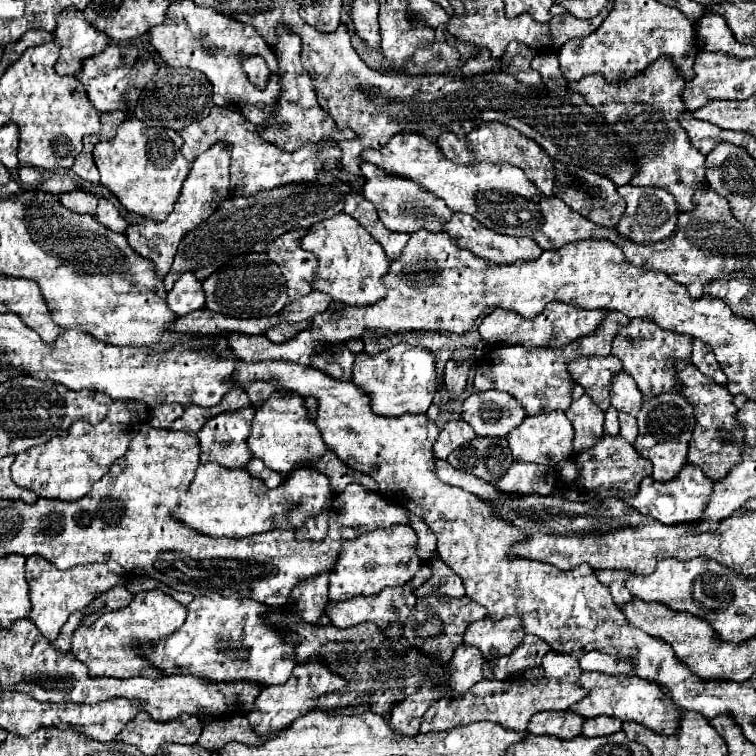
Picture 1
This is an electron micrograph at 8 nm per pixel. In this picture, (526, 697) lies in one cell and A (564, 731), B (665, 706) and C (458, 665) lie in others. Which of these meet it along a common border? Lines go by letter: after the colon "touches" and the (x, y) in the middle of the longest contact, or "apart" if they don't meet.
A: touches (542, 711)
B: touches (581, 687)
C: touches (468, 689)

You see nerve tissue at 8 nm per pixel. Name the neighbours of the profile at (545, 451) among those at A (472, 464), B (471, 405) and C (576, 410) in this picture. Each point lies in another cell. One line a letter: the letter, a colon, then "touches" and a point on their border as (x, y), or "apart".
A: touches (509, 449)
B: touches (516, 427)
C: touches (573, 431)

